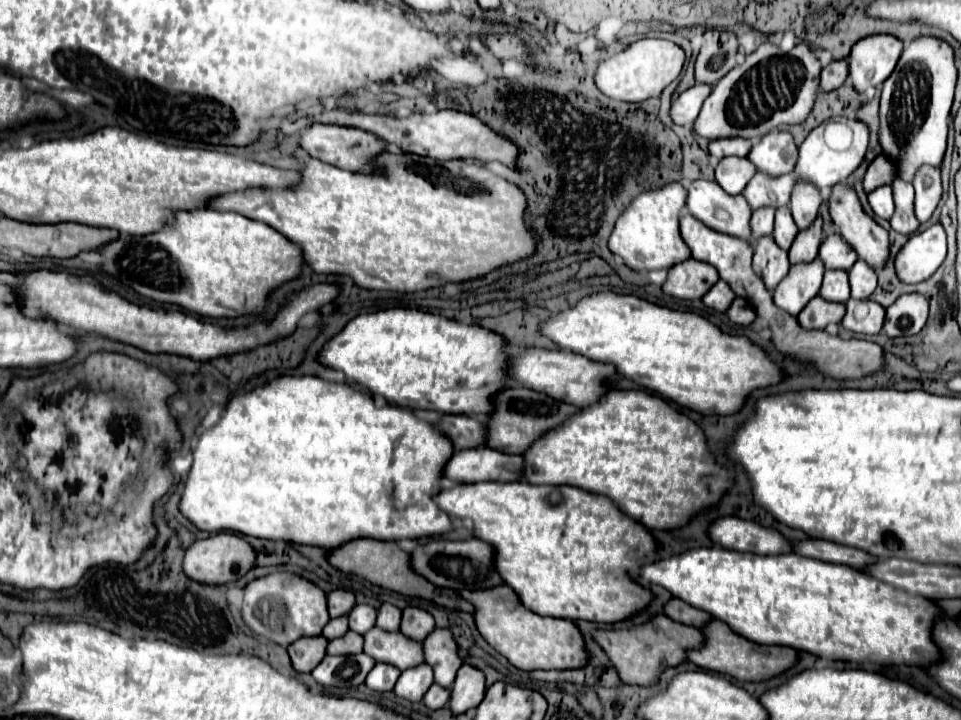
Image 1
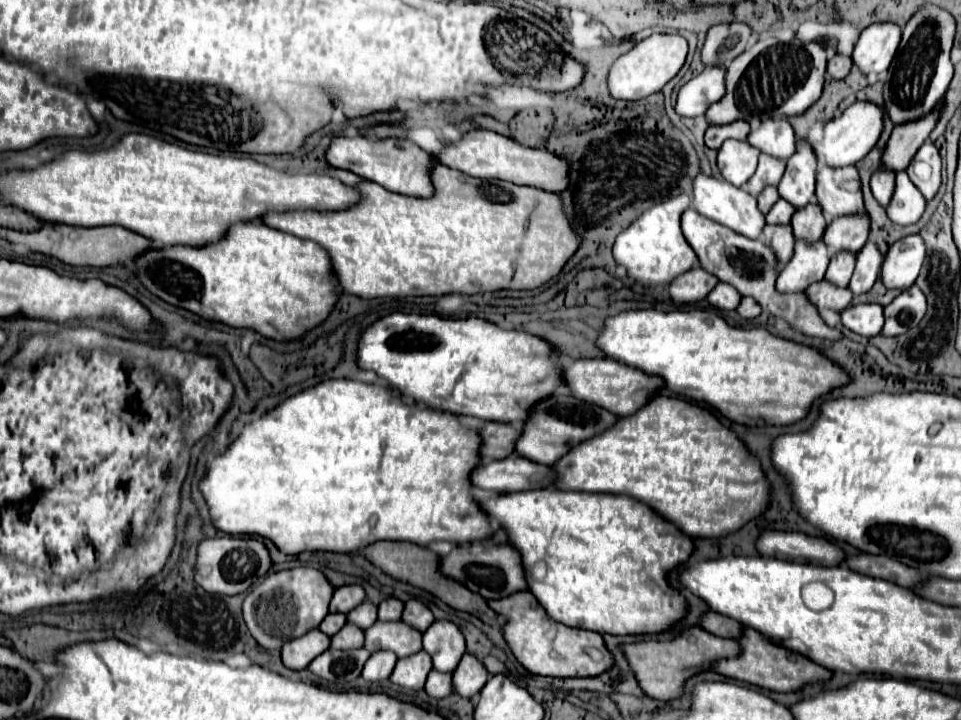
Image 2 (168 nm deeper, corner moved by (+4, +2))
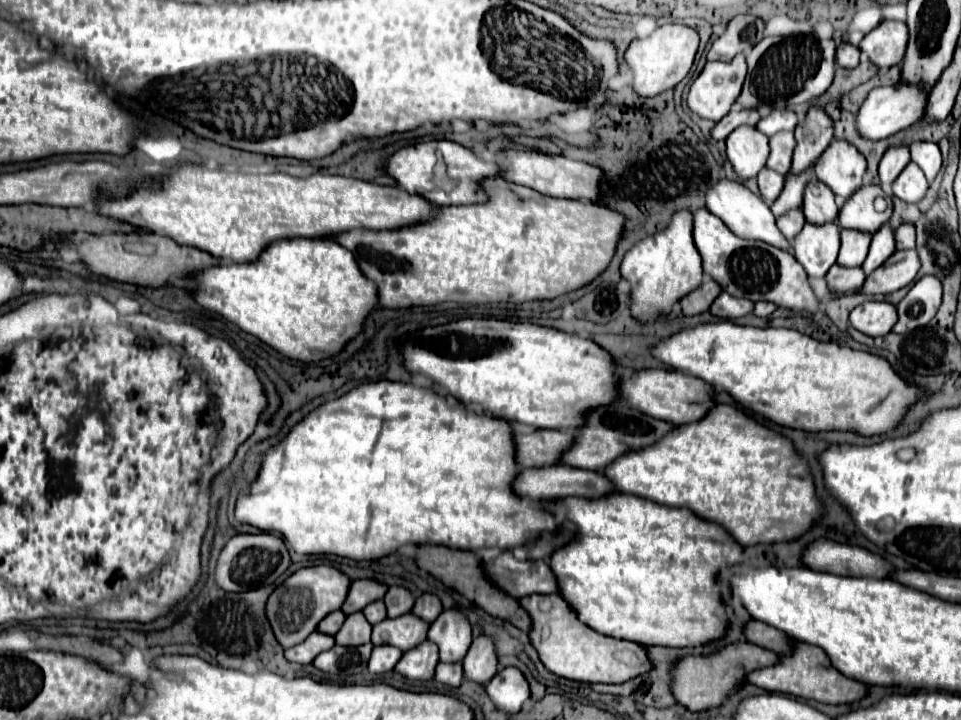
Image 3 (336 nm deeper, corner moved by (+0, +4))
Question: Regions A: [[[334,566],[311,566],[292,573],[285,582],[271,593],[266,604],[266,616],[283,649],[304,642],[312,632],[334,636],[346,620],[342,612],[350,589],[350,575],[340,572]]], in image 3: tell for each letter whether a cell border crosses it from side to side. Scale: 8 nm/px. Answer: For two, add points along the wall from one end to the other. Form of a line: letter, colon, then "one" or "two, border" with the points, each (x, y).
A: two, border (340, 610), (329, 613), (316, 626), (317, 630)

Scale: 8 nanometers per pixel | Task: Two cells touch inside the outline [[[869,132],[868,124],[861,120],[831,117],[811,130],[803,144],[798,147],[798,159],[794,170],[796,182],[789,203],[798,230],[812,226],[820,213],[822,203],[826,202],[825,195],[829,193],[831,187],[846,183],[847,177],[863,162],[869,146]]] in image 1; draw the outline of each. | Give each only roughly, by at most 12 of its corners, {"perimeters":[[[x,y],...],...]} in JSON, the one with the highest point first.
{"perimeters":[[[831,117],[798,147],[796,181],[822,194],[863,162],[869,126]],[[795,182],[789,207],[798,230],[812,226],[825,194]]]}

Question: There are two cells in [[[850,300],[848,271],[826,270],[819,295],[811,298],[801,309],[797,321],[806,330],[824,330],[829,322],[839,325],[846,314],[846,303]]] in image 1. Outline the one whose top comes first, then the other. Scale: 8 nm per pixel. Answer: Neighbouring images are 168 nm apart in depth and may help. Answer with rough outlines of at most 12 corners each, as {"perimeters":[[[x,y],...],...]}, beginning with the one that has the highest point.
{"perimeters":[[[826,270],[818,296],[850,300],[848,271]],[[817,295],[801,309],[797,321],[806,330],[839,325],[846,303]]]}

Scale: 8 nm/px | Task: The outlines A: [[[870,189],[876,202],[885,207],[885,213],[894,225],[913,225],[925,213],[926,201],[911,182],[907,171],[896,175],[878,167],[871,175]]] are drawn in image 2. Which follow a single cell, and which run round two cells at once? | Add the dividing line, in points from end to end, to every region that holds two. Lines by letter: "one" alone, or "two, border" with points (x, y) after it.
A: two, border (896, 175), (892, 195), (885, 207)

